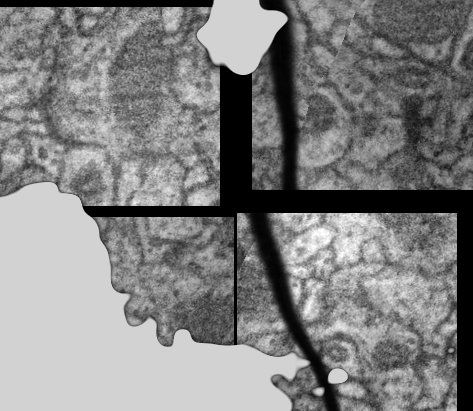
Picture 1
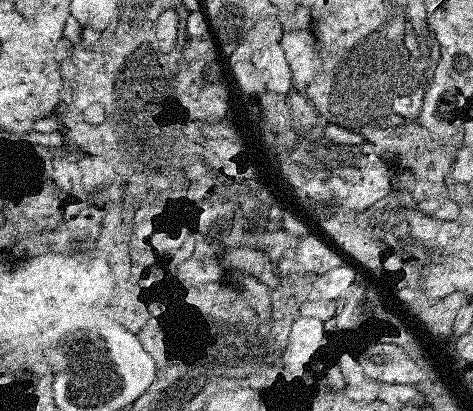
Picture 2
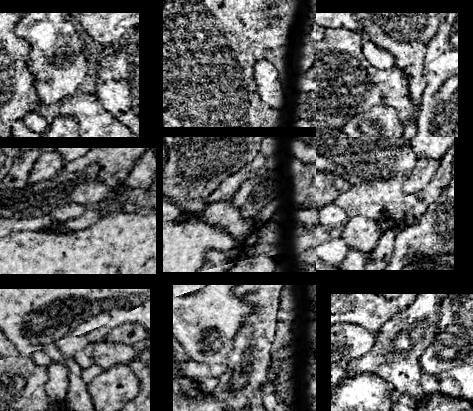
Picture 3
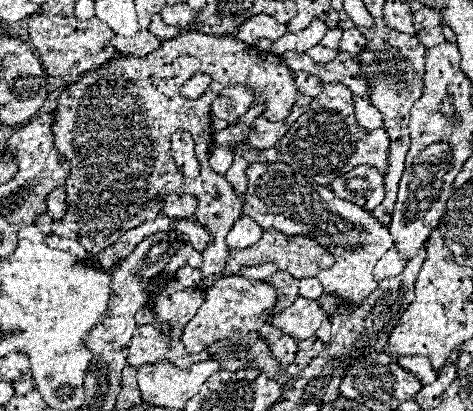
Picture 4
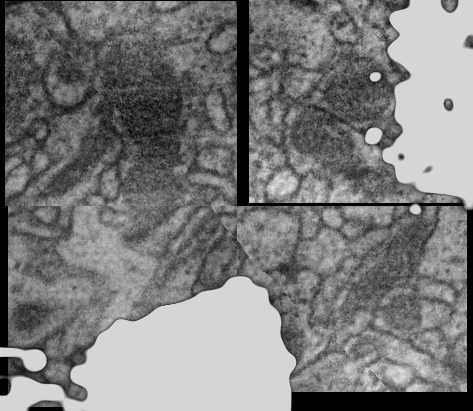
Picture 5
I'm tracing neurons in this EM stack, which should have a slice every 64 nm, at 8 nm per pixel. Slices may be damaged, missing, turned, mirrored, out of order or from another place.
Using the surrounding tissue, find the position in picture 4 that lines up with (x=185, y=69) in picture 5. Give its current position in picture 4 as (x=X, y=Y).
(x=156, y=114)

